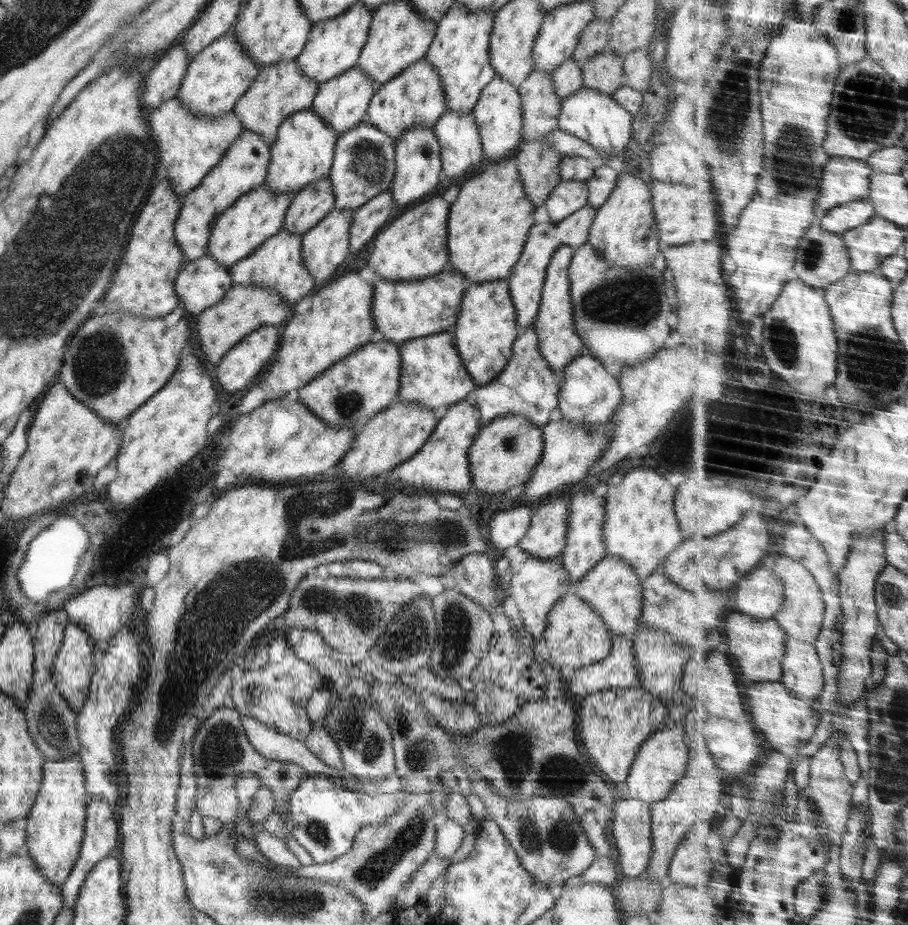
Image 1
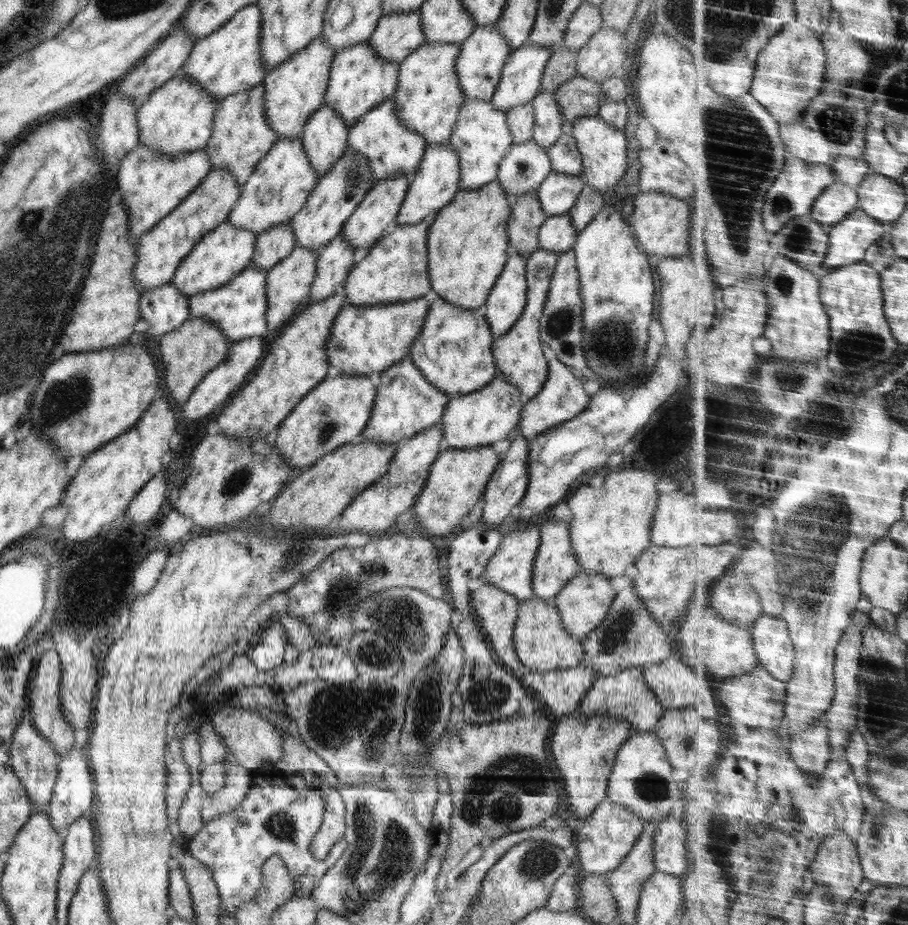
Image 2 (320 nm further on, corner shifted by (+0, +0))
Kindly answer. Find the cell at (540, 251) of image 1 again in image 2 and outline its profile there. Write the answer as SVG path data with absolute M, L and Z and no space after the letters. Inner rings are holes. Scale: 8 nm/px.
M511 251L498 280L488 293L482 313L493 338L503 335L524 310L527 299L525 258Z

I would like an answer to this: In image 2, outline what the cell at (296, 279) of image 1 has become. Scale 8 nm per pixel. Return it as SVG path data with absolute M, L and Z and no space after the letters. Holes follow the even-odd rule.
M248 265L244 271L234 276L230 282L220 288L199 292L189 300L190 316L203 316L211 320L224 334L230 343L266 334L265 312L267 309L266 280L268 271Z

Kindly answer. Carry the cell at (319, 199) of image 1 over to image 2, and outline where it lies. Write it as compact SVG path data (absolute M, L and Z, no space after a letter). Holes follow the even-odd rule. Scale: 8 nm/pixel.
M289 222L269 228L256 237L251 264L258 269L270 271L286 258L295 246L296 239Z

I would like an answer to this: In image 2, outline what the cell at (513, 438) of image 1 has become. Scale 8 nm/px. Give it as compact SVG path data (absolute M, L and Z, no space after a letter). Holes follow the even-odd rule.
M492 445L472 449L444 447L432 461L428 478L417 494L412 514L418 520L418 528L427 538L443 537L445 534L464 526L470 510L478 504L488 479L493 475L500 456Z

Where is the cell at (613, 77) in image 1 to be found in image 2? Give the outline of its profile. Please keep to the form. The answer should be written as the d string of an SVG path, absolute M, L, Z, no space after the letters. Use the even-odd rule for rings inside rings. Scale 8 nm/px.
M576 74L555 90L555 99L567 125L577 118L595 116L604 100L601 85L595 80Z

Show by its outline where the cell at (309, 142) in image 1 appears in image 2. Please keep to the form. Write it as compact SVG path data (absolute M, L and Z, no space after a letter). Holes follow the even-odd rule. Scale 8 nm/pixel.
M300 138L280 139L256 165L255 172L248 177L246 184L240 187L240 200L229 212L229 221L239 229L260 234L279 224L289 222L295 214L304 208L308 196L318 183L318 175L308 161L304 144Z

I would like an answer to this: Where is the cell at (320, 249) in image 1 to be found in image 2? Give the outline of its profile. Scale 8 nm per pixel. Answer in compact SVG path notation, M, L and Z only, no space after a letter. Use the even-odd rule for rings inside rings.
M295 246L292 252L276 264L270 271L268 271L268 280L266 280L266 298L267 309L265 312L265 323L267 324L267 332L264 334L265 340L272 339L287 323L296 308L300 306L309 296L310 285L314 278L316 278L316 264L319 255L318 250L309 250L309 248L302 248Z

